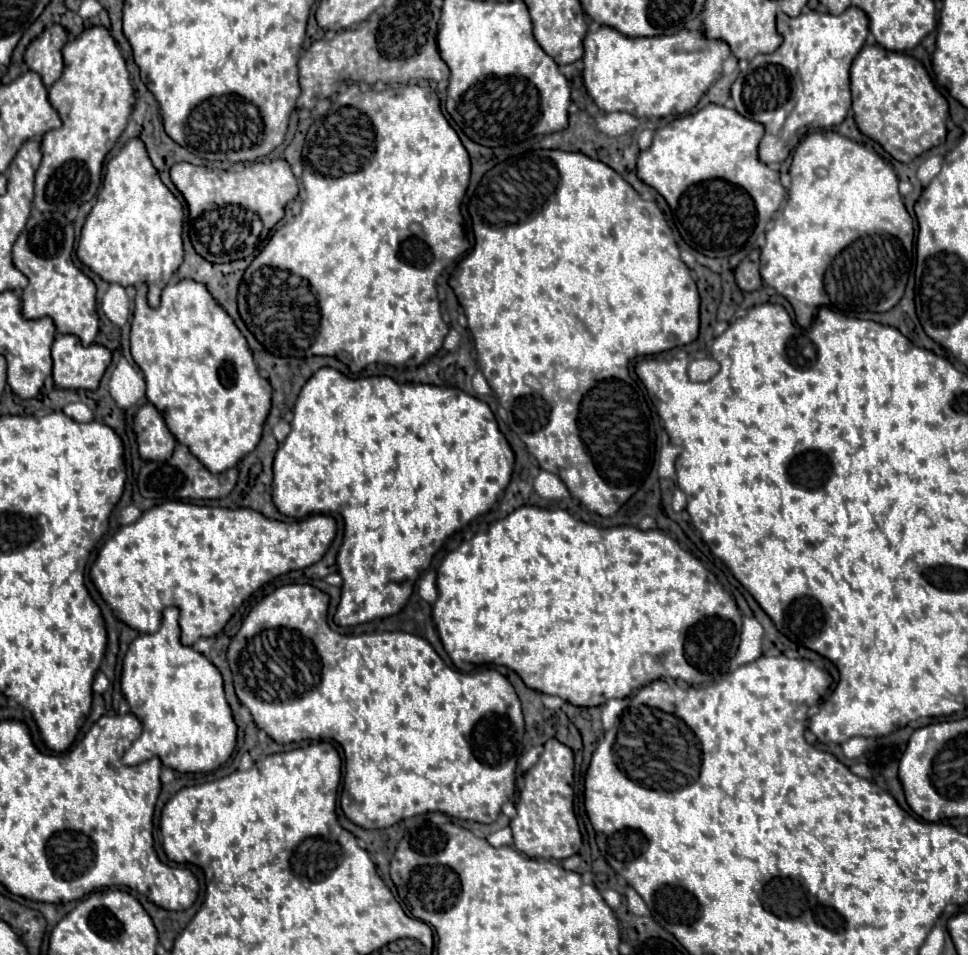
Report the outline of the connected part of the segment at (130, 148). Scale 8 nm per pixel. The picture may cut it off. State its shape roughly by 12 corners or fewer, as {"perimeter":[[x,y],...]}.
{"perimeter":[[142,140],[108,160],[78,258],[148,284],[184,260],[182,202]]}

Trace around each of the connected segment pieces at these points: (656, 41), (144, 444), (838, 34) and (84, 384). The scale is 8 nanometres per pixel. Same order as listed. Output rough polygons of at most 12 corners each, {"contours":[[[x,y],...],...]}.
{"contours":[[[702,30],[584,38],[602,112],[682,114],[722,74]],[[144,404],[134,418],[144,460],[172,458],[176,438],[162,414]],[[778,12],[784,36],[732,84],[766,126],[766,164],[852,106],[850,64],[868,36],[838,16]],[[74,334],[52,344],[56,386],[96,390],[112,362]]]}

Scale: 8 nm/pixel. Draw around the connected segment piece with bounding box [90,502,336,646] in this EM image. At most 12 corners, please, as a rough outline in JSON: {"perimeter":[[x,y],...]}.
{"perimeter":[[164,502],[90,572],[134,630],[216,636],[336,520]]}

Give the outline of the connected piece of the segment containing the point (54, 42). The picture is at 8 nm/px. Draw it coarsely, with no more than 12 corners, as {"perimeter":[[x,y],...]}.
{"perimeter":[[60,24],[46,28],[26,48],[28,68],[52,86],[64,70]]}

